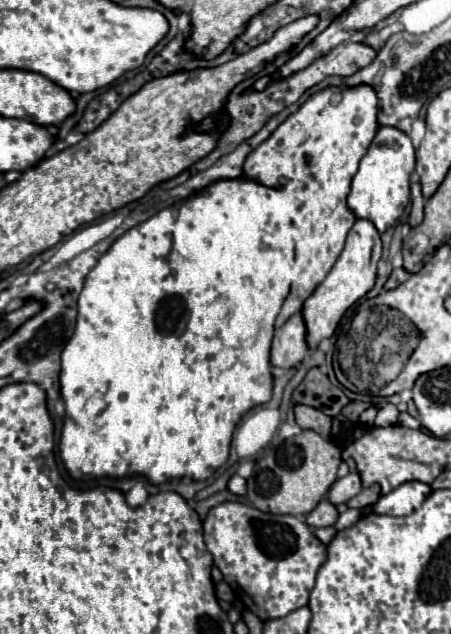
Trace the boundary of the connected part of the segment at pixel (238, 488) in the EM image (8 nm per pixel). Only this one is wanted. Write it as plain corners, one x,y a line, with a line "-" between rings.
231,476
231,480
229,480
229,484
227,484
227,490
231,492
231,494
237,494
237,496
245,496
247,491
246,480
243,480
241,476

